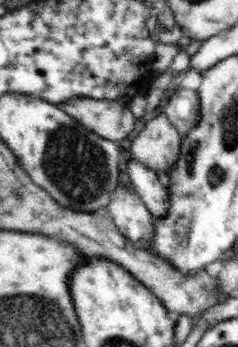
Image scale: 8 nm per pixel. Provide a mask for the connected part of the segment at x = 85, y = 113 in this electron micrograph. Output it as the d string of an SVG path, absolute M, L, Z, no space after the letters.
M72 97L62 109L81 126L114 143L126 138L136 121L128 104L123 101Z

